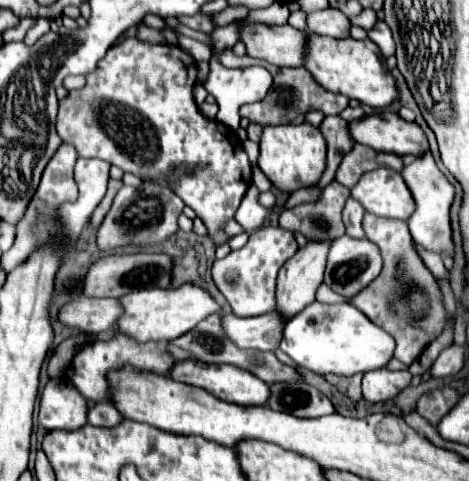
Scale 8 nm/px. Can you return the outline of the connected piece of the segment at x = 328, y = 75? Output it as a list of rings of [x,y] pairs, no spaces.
[[[309,35],[309,49],[305,69],[321,83],[325,89],[333,93],[347,95],[349,99],[357,99],[375,109],[389,107],[393,101],[399,101],[399,87],[395,77],[385,65],[385,57],[377,49],[377,45],[369,39],[355,41],[355,39],[333,39],[333,37],[319,37]]]

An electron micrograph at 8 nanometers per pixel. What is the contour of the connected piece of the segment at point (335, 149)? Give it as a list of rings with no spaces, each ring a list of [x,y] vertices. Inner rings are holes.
[[[339,115],[325,117],[323,123],[319,125],[319,129],[329,143],[329,167],[327,167],[327,171],[323,171],[321,179],[315,185],[311,185],[311,189],[323,189],[325,185],[329,185],[335,179],[335,171],[337,171],[341,159],[355,145],[355,141],[349,133],[349,123],[345,119],[341,119]]]

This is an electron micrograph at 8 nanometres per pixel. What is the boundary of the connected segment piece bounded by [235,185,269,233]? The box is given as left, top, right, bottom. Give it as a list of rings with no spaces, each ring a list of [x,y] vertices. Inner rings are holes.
[[[255,185],[249,187],[249,191],[245,193],[237,213],[235,213],[235,221],[247,231],[257,231],[259,227],[263,227],[267,215],[269,215],[269,209],[265,209],[261,203],[259,203],[259,189]]]

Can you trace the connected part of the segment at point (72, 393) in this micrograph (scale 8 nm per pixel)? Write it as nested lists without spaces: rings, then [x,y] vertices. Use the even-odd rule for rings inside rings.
[[[67,377],[49,379],[39,403],[39,425],[51,429],[79,429],[87,415],[87,401]]]

